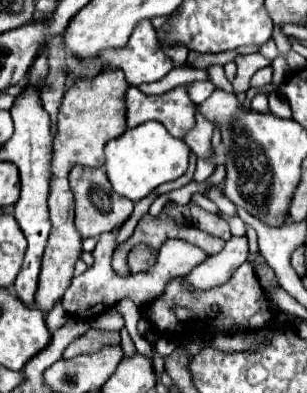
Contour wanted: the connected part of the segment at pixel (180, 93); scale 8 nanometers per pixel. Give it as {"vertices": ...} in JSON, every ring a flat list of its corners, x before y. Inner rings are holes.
{"vertices":[[179,85,157,97,149,97,137,87,131,87,125,93,125,109,127,127,159,121,177,139,183,139,195,127,195,105,189,99,187,85]]}

